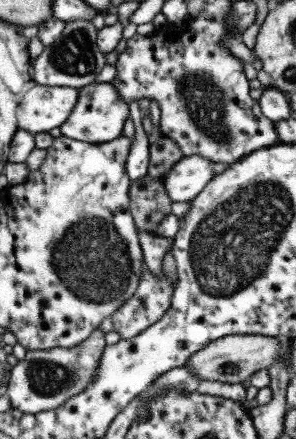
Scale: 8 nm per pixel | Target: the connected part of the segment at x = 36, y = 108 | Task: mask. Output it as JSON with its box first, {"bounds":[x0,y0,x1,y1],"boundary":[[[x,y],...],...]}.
{"bounds":[17,83,77,134],"boundary":[[[33,83],[17,106],[18,127],[33,134],[61,127],[71,115],[77,98],[77,87]]]}

